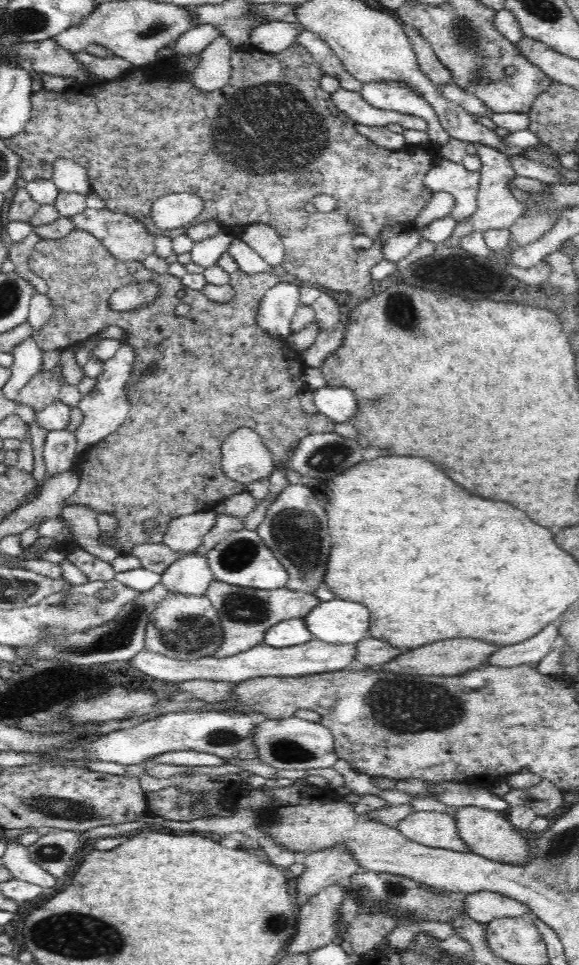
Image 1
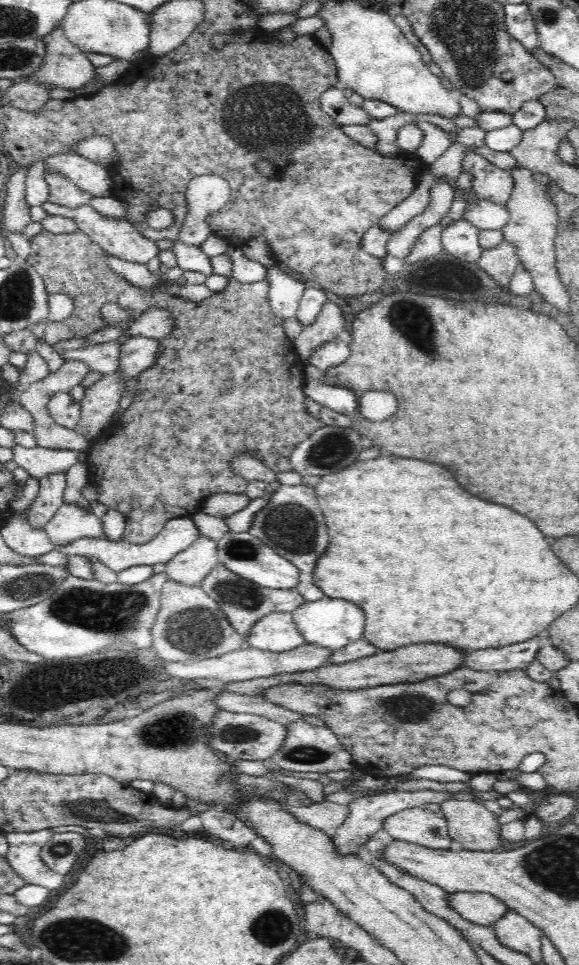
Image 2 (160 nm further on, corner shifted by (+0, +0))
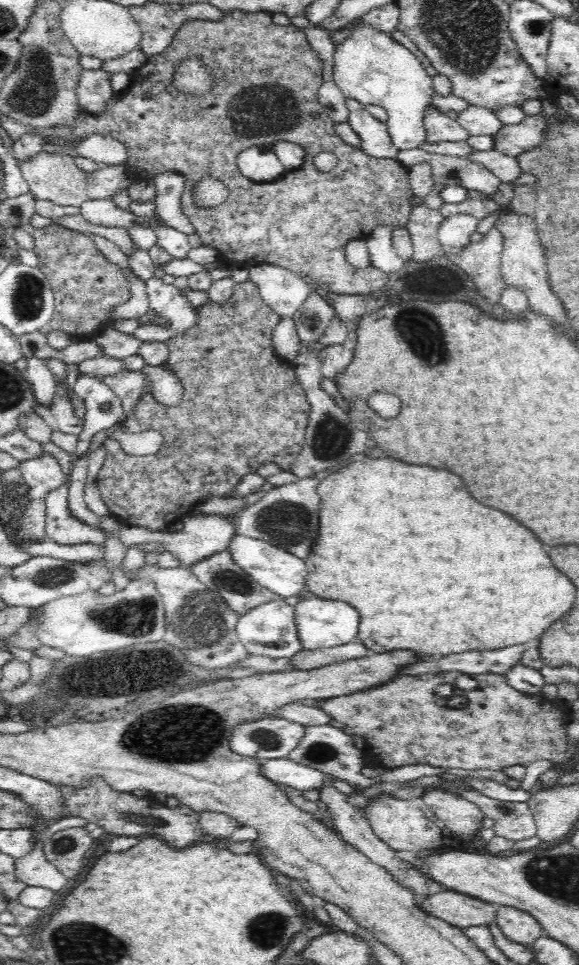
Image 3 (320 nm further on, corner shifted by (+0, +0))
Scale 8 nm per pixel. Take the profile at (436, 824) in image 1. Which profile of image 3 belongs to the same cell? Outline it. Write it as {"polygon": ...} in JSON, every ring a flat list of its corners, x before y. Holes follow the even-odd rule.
{"polygon":[[387,793,376,795,375,798,376,800,370,806,364,807,363,816,372,826,376,837,388,844,392,851,415,853,442,846,444,838,442,825,424,817,420,798,414,797,412,800,401,800,401,798]]}

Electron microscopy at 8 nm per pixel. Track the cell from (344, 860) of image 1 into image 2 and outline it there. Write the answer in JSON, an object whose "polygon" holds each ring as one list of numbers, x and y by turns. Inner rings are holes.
{"polygon":[[393,790,386,791,384,793,364,795,356,798,354,802,350,802,350,813,348,814,345,822,336,830,334,834,333,842,337,852,340,855,353,855,356,854,362,858,366,863,371,864,371,856,366,849,366,842,384,828,384,820,388,816,392,816,396,812,405,810,405,808,414,808,426,806,428,803,442,804,449,799,457,799,466,801,477,801,480,802,479,798,470,792,448,792,448,791,434,791,434,790,418,790,418,791,401,791]]}

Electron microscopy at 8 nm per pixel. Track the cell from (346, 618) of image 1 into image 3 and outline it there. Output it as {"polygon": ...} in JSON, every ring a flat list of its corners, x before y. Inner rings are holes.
{"polygon":[[312,595,310,599,302,599,294,608,298,636,304,649,330,648,358,641,360,613,350,604]]}

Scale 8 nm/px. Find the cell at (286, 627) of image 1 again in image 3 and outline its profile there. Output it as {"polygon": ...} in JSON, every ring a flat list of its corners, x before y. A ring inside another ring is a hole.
{"polygon":[[276,599,258,608,247,610,242,616,239,616,235,631,239,641,252,655,290,658,303,649,295,621,295,608,287,604,285,599]]}

